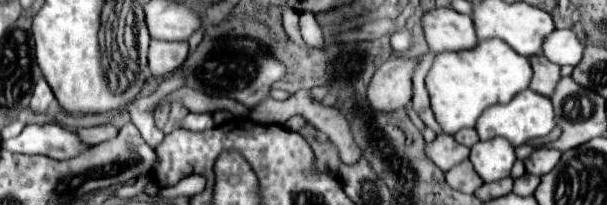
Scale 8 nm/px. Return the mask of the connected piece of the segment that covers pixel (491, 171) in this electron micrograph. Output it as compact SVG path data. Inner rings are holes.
M489 139L479 141L471 147L471 163L479 177L485 183L493 183L497 179L505 179L511 175L511 167L515 163L513 145L507 139Z

